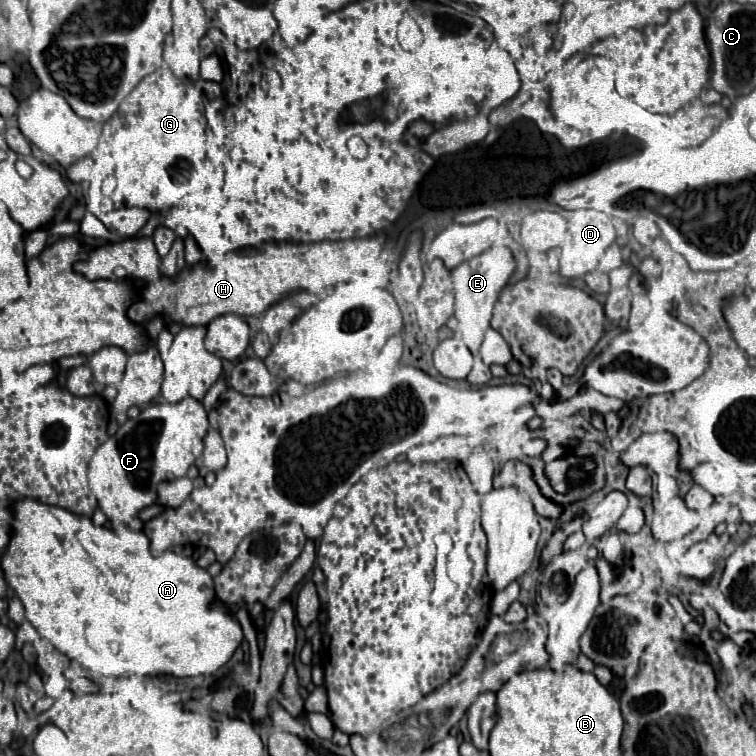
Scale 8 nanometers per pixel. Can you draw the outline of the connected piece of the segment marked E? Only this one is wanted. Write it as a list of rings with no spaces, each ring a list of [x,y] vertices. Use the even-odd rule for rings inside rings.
[[[490,247],[488,251],[460,263],[452,269],[454,281],[454,315],[458,319],[458,329],[468,345],[468,349],[476,355],[480,351],[480,343],[484,339],[484,331],[490,327],[492,305],[498,299],[498,293],[508,283],[510,273],[514,271],[514,257],[504,247]]]

